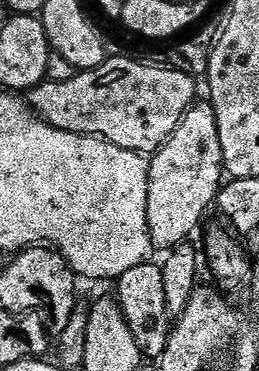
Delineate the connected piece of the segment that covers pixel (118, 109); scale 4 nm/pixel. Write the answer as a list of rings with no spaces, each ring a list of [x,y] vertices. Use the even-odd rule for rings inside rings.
[[[109,57],[97,70],[81,70],[70,80],[45,80],[31,90],[26,101],[54,128],[105,138],[118,148],[152,156],[166,144],[184,113],[197,101],[195,77],[164,64],[143,66],[122,57]]]

